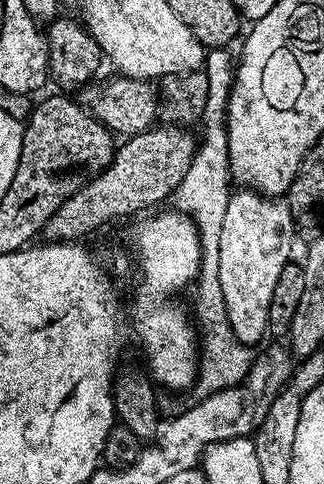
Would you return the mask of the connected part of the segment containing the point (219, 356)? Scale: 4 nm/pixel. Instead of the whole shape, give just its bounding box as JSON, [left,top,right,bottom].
[171,48,255,400]

